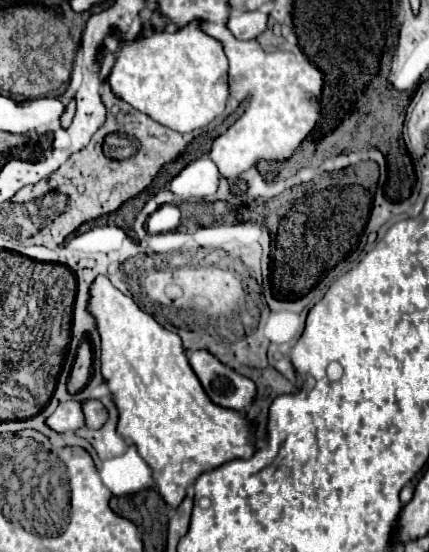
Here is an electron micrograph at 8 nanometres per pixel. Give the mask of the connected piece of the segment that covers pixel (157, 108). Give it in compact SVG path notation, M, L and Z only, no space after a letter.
M190 23L180 31L150 31L134 41L116 37L108 75L112 91L160 125L190 133L214 121L228 101L228 63L222 45Z

